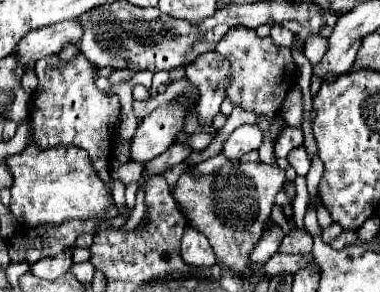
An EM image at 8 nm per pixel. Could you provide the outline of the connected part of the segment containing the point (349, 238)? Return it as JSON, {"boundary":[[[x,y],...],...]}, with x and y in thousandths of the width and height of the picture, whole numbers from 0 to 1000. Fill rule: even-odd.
{"boundary":[[[926,788],[903,791],[884,818],[879,818],[868,832],[868,842],[876,853],[895,856],[908,842],[926,839],[929,832],[934,832],[939,815],[942,805],[937,791]]]}

